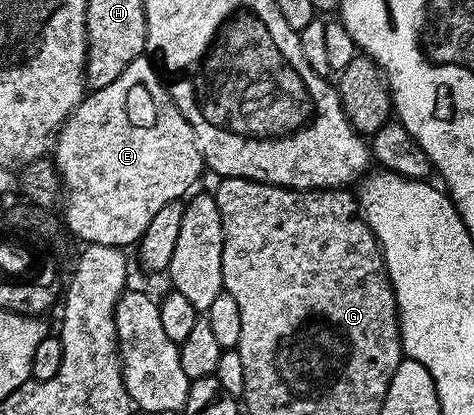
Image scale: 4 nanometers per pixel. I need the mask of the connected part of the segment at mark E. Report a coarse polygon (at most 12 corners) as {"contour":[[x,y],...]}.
{"contour":[[153,62],[81,98],[51,160],[78,242],[136,246],[201,169]]}

